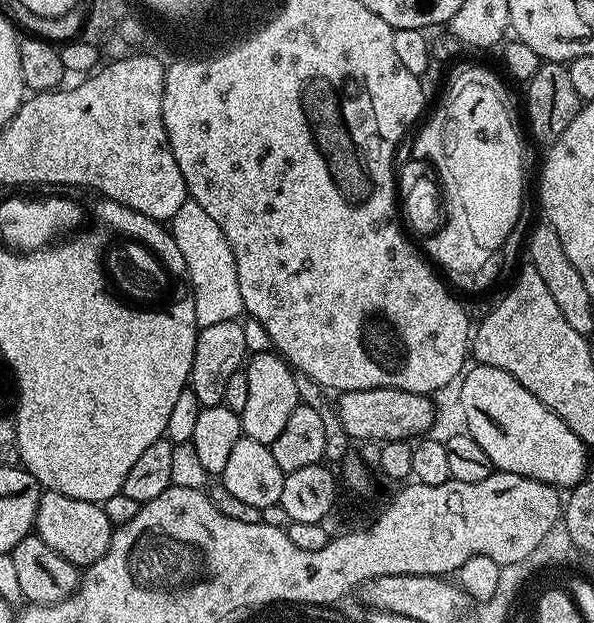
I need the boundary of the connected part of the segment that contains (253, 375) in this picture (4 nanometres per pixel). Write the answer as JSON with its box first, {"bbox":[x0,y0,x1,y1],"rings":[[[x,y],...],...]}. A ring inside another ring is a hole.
{"bbox":[238,351,302,445],"rings":[[[260,351],[257,355],[255,352],[243,368],[250,393],[246,400],[246,409],[242,409],[238,414],[243,438],[270,445],[278,437],[278,433],[282,433],[290,413],[294,413],[294,409],[301,406],[302,399],[293,368],[289,367],[288,362],[280,358],[279,354],[268,351]]]}

